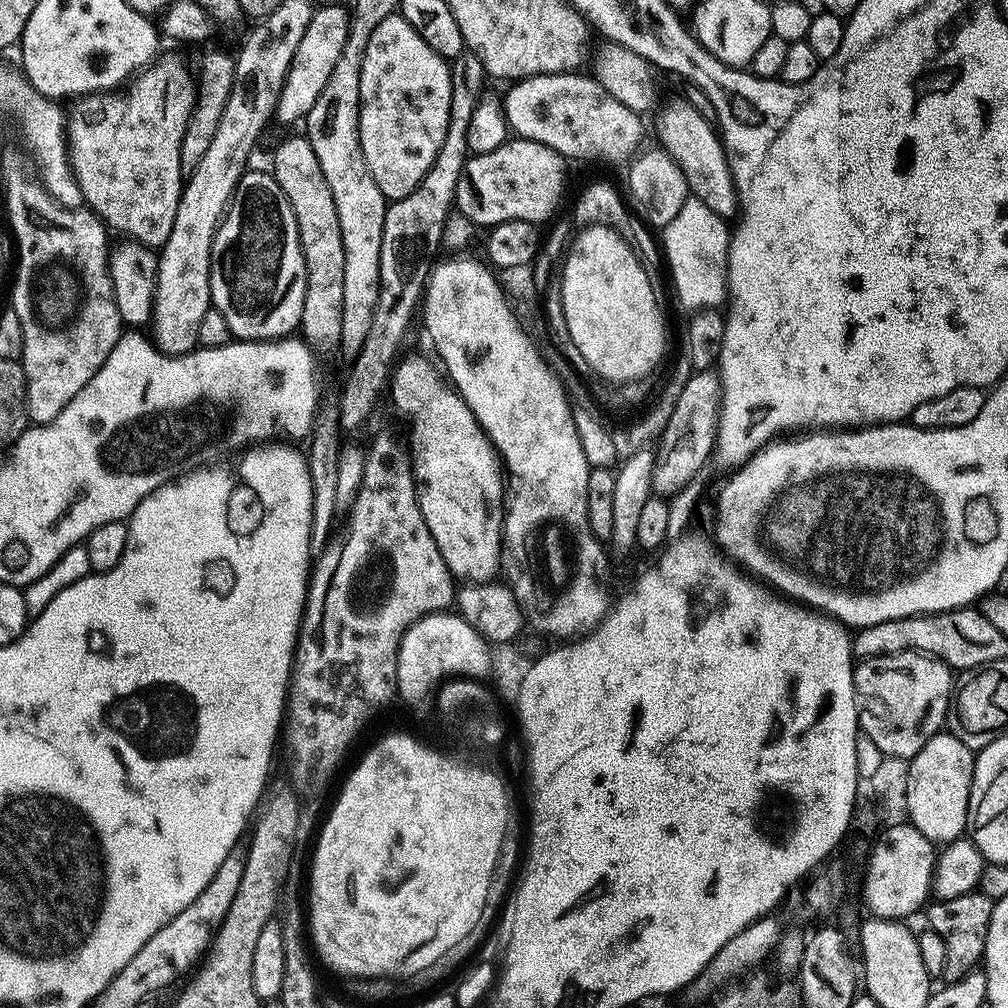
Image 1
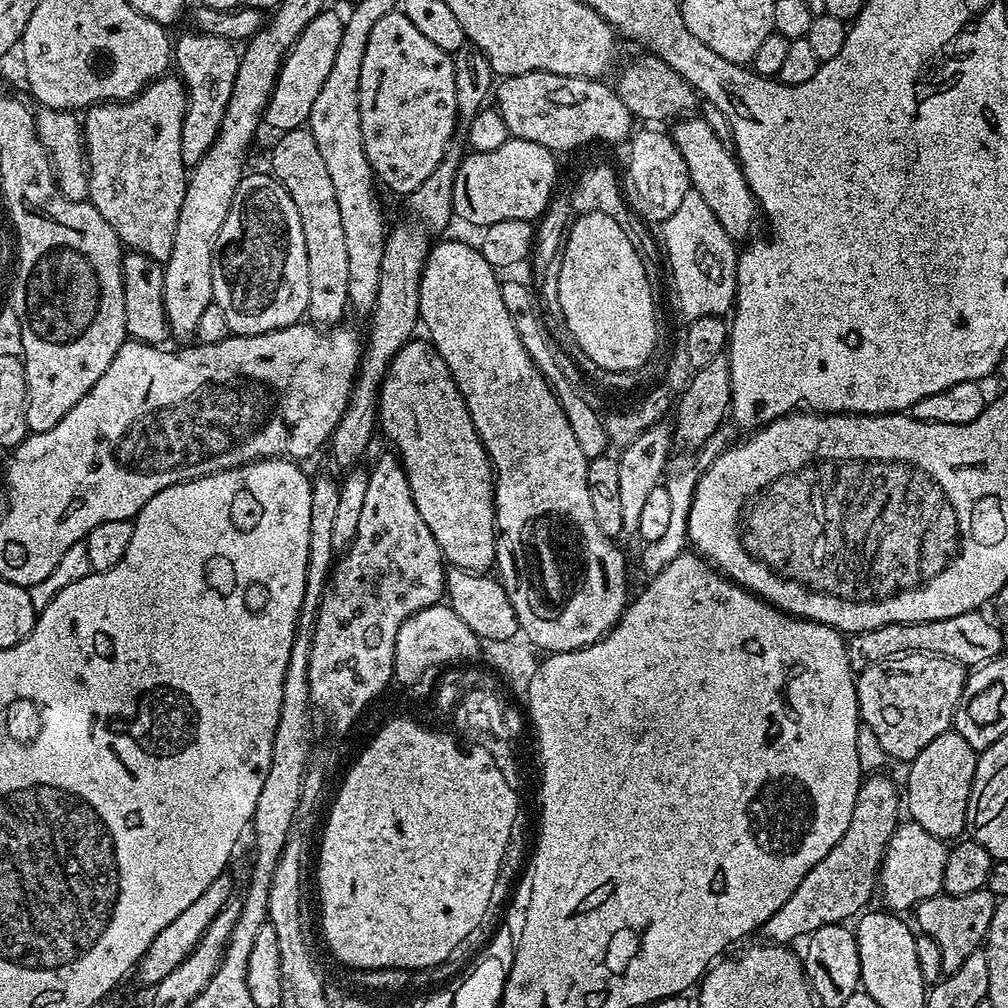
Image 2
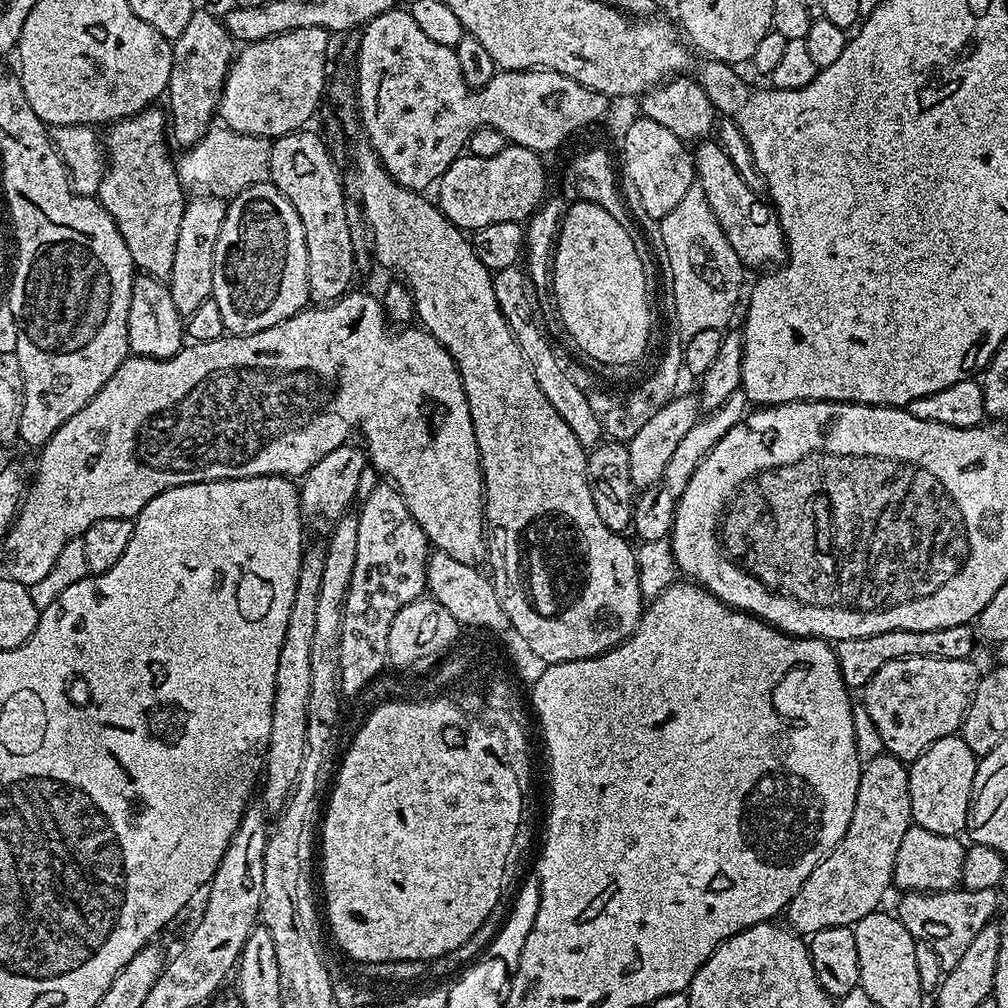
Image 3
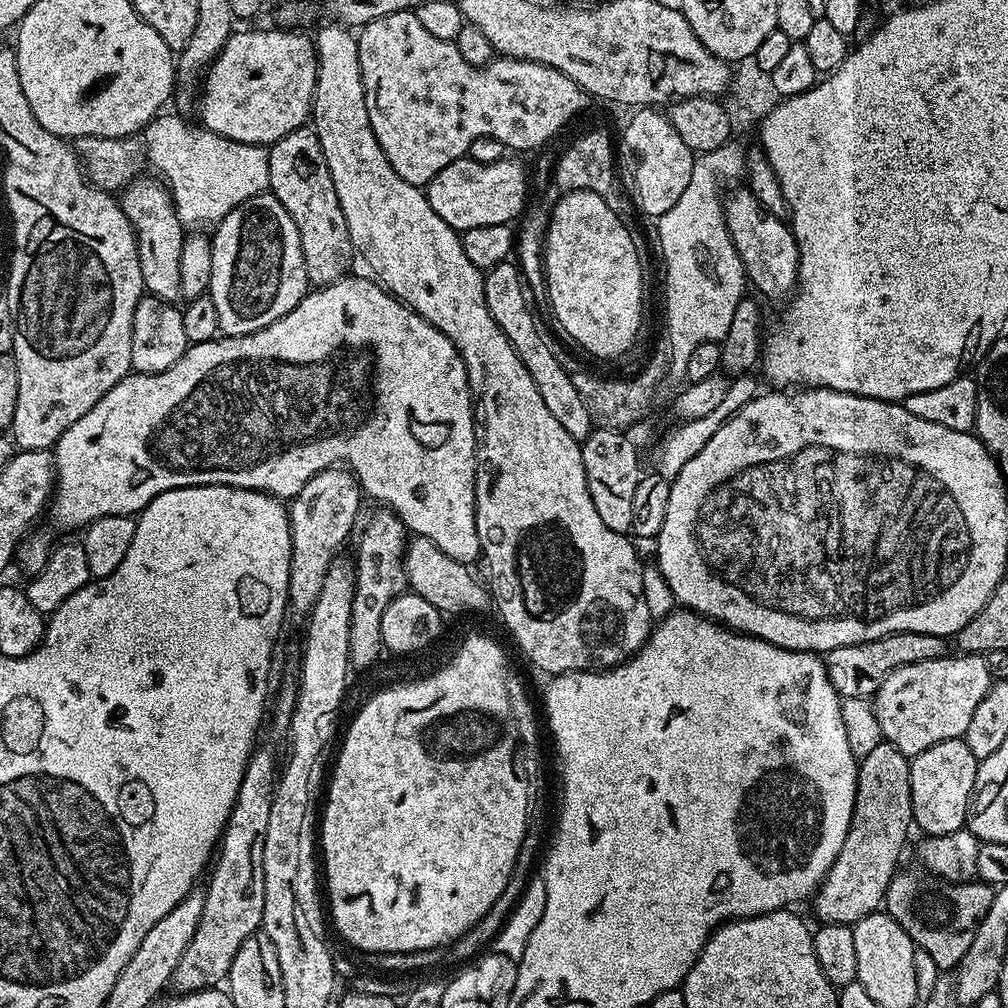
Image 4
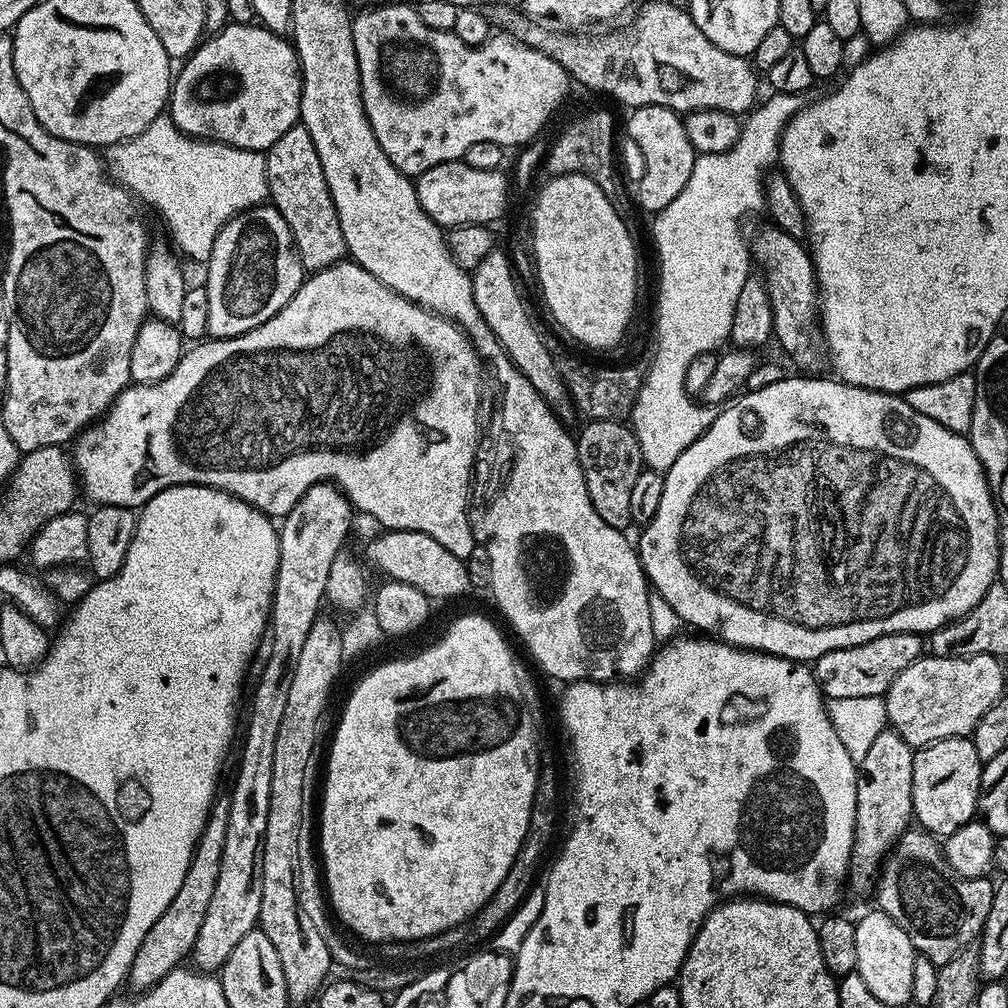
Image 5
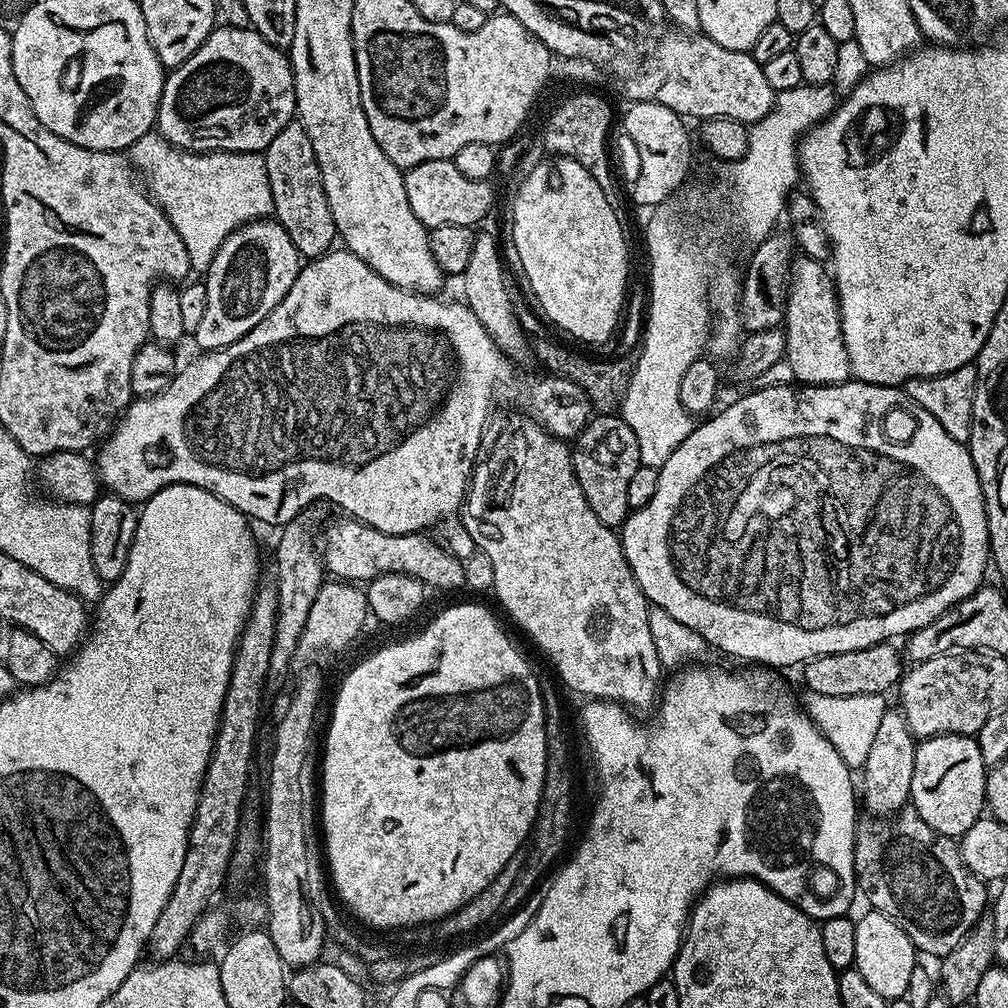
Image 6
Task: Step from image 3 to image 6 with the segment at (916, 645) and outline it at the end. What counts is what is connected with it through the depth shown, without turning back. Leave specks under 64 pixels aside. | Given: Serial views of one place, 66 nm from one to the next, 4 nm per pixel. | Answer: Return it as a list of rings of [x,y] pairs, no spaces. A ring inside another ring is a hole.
[[[885,642],[882,644],[875,644],[874,646],[866,646],[862,650],[850,650],[849,652],[839,652],[838,654],[826,654],[825,656],[819,656],[813,660],[807,661],[803,665],[802,671],[804,671],[804,684],[805,689],[808,692],[817,692],[818,694],[835,694],[836,697],[842,698],[846,694],[888,694],[888,691],[895,689],[899,685],[902,679],[902,667],[900,668],[900,656],[902,660],[902,652],[896,649],[897,645],[892,642]]]

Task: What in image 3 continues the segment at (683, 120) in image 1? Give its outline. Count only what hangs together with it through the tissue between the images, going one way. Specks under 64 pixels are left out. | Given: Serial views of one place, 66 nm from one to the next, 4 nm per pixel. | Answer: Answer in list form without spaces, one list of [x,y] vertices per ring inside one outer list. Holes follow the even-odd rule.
[[[708,138],[695,145],[696,183],[702,186],[702,194],[706,194],[714,218],[718,218],[722,234],[726,234],[726,242],[730,242],[745,269],[775,270],[788,258],[788,242],[775,207],[744,181],[735,162],[714,141]]]

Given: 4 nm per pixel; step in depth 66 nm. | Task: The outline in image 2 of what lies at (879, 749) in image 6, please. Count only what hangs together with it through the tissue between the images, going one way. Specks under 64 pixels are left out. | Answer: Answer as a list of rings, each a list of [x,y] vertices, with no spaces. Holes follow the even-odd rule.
[[[872,774],[861,783],[858,798],[854,806],[854,814],[850,814],[850,824],[846,833],[831,848],[830,853],[817,866],[807,872],[806,878],[799,883],[798,888],[789,893],[786,902],[763,924],[760,934],[765,941],[779,945],[793,943],[792,940],[801,936],[807,937],[822,926],[841,924],[859,915],[868,905],[867,902],[875,893],[878,882],[878,871],[884,857],[884,851],[890,843],[890,838],[898,827],[902,816],[902,800],[896,794],[897,785],[887,775]]]

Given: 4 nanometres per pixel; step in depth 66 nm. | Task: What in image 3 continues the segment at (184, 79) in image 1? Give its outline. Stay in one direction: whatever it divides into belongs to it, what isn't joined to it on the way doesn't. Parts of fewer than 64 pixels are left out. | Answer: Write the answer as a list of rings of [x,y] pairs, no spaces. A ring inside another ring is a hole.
[[[149,106],[138,114],[117,120],[107,129],[102,143],[106,149],[106,171],[100,183],[100,205],[114,218],[130,250],[133,265],[143,275],[167,281],[174,270],[178,226],[186,203],[186,190],[176,173],[176,160],[168,153],[170,123],[165,109]]]

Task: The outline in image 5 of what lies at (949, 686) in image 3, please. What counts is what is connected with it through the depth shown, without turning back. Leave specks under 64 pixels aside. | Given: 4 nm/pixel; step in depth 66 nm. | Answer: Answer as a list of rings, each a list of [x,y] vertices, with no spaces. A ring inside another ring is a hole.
[[[925,654],[915,660],[890,686],[884,696],[888,723],[913,750],[919,750],[946,738],[955,736],[971,737],[972,732],[982,722],[982,714],[994,706],[1005,695],[1004,668],[1001,657],[990,654],[970,654],[969,656],[934,656]]]

